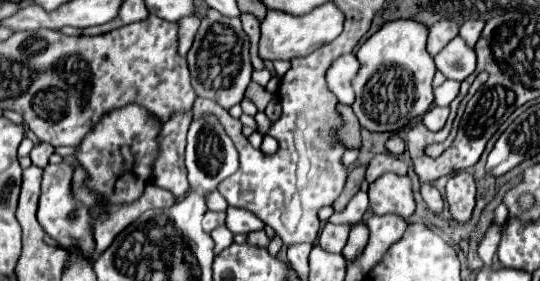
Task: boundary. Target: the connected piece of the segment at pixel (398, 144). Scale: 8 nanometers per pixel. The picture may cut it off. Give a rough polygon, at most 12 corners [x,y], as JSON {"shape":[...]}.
{"shape":[[395,134],[385,148],[393,156],[401,156],[405,142]]}

